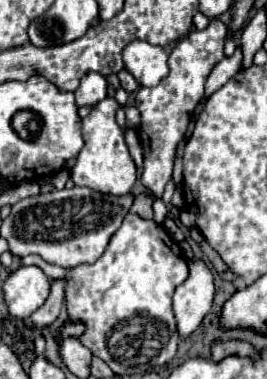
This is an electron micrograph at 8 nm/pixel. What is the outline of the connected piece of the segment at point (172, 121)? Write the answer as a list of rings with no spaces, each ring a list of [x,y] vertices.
[[[210,19],[205,31],[193,29],[187,33],[171,51],[169,55],[169,75],[157,85],[157,87],[141,87],[135,93],[135,107],[141,113],[141,125],[139,125],[139,139],[143,145],[143,173],[141,173],[141,183],[151,191],[155,197],[153,201],[153,221],[163,223],[169,215],[167,205],[163,203],[163,191],[165,185],[171,179],[173,171],[173,157],[175,157],[175,145],[179,139],[185,135],[189,127],[191,113],[199,99],[203,97],[205,81],[213,67],[225,57],[223,53],[223,43],[227,39],[227,27],[220,19]]]

